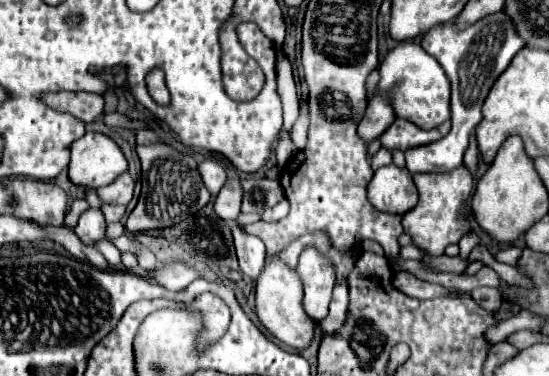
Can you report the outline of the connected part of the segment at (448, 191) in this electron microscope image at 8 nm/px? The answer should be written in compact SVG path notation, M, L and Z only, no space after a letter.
M460 165L452 173L414 175L414 183L420 191L420 201L412 211L402 215L404 233L410 235L412 245L416 245L422 253L444 255L444 249L450 243L458 243L460 237L470 231L470 223L458 219L458 209L462 201L466 201L472 193L472 175L464 165Z

